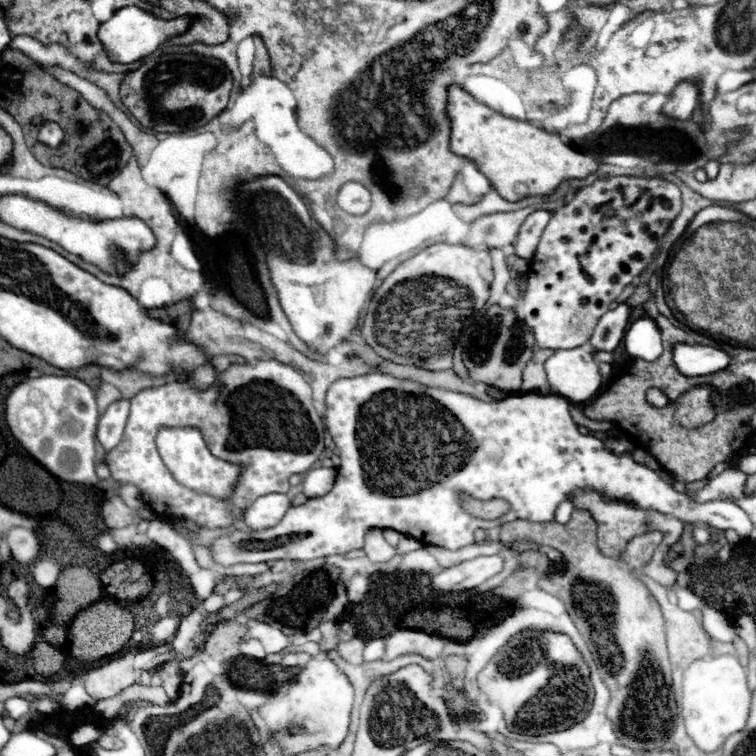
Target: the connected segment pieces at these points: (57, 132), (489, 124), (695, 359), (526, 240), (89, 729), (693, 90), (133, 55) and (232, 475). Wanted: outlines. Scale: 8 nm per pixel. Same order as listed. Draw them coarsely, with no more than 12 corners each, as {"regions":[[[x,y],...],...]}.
{"regions":[[[45,122],[39,128],[39,142],[59,146],[63,130],[55,122]],[[447,88],[451,152],[511,202],[597,158]],[[677,344],[673,360],[681,374],[723,370],[731,354],[717,346]],[[535,210],[515,242],[515,254],[533,258],[551,212]],[[83,724],[69,736],[69,746],[79,748],[98,740],[103,730]],[[683,80],[669,94],[663,112],[689,118],[697,104],[697,84]],[[141,8],[117,10],[97,38],[119,64],[143,60],[189,18],[159,20]],[[163,426],[155,444],[181,486],[225,500],[243,466],[213,456],[195,426]]]}

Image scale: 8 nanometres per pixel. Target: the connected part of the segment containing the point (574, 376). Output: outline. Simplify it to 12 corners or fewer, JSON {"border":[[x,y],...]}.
{"border":[[591,346],[545,362],[553,394],[589,402],[603,384]]}

